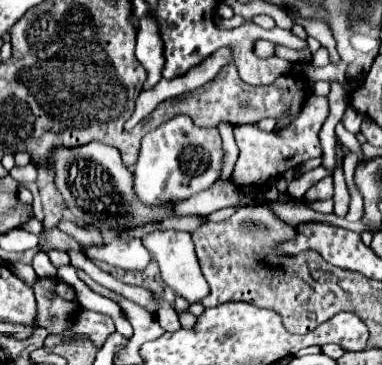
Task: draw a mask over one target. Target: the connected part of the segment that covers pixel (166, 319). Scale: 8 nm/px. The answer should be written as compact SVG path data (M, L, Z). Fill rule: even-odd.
M155 293L154 297L160 303L160 308L158 309L158 313L156 313L156 319L162 325L162 329L166 329L166 331L178 331L180 329L180 321L178 321L178 315L174 313L174 307L160 295Z

